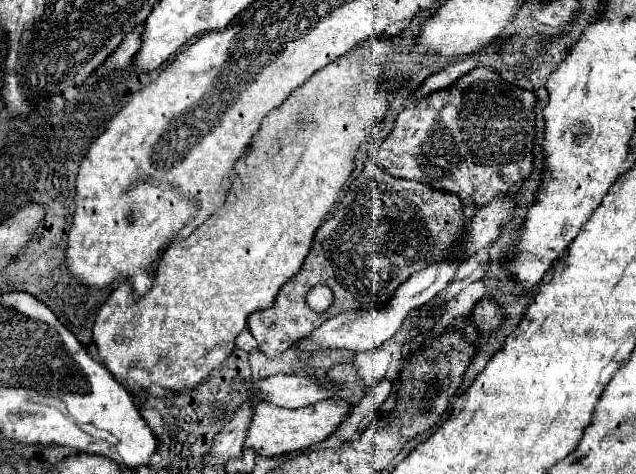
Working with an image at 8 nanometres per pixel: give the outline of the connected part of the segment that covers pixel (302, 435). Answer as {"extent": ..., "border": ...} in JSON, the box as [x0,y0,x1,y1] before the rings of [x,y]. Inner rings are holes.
{"extent":[245,401,349,457],"border":[[[321,401],[319,405],[309,405],[303,409],[283,409],[271,403],[259,403],[255,407],[255,415],[251,421],[251,429],[245,439],[245,447],[253,447],[263,457],[289,455],[295,451],[309,449],[315,443],[325,441],[331,433],[339,429],[339,425],[349,417],[347,401]]]}

